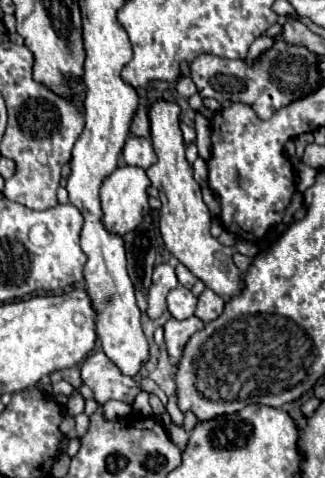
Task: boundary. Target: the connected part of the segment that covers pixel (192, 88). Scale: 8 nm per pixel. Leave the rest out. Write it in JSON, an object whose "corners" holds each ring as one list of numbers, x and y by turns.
{"corners":[[182,77,182,79,178,81,176,91,178,91,184,99,190,99,192,95,196,95,196,85,194,85,194,81,192,81,190,77]]}

